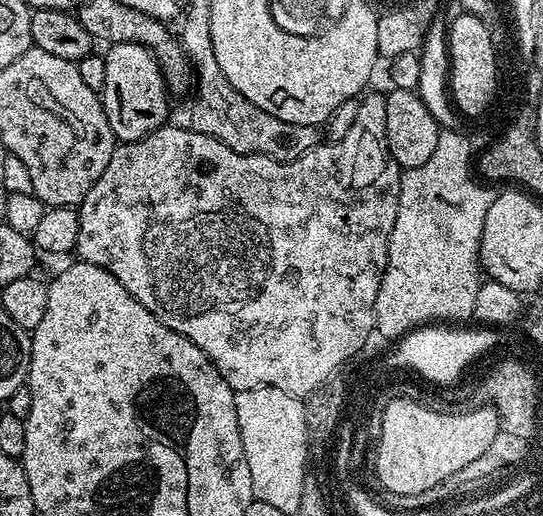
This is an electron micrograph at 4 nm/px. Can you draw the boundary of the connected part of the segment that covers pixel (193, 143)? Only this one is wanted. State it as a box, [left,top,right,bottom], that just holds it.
[76,92,403,400]

